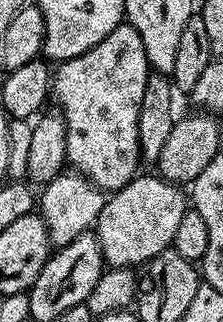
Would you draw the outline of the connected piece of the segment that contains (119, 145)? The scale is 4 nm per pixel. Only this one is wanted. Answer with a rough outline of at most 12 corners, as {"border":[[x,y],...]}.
{"border":[[116,26],[52,71],[68,165],[102,192],[138,177],[150,73]]}

